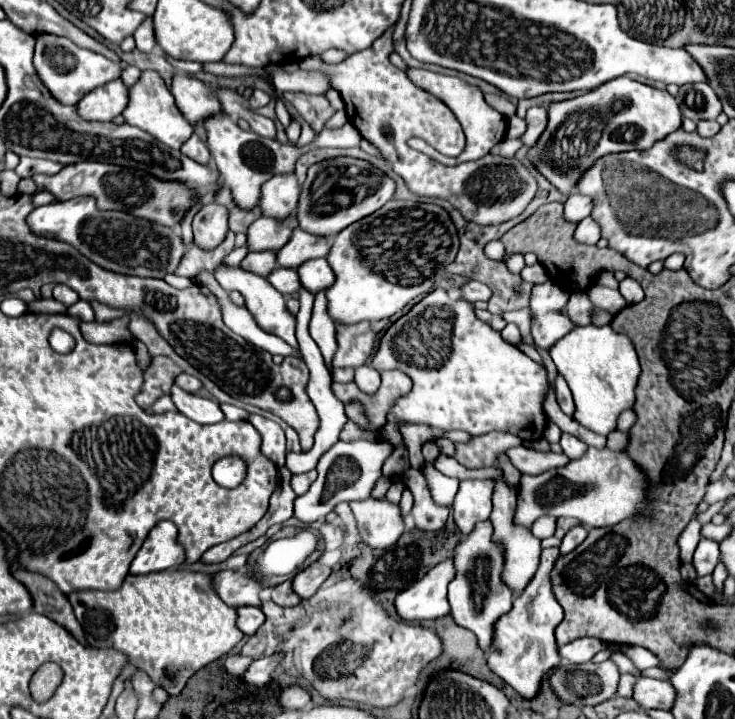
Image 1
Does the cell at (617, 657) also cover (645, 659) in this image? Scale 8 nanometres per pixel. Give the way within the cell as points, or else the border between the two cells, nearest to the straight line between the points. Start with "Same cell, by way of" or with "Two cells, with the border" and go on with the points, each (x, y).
Two cells, with the border (619, 648), (636, 666), (636, 669), (639, 669), (641, 672)

